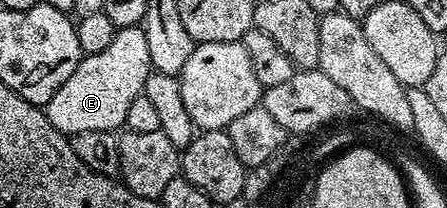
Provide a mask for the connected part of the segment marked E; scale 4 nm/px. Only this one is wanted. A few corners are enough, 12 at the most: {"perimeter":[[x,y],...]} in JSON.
{"perimeter":[[139,25],[115,30],[45,104],[74,135],[119,131],[153,73]]}

